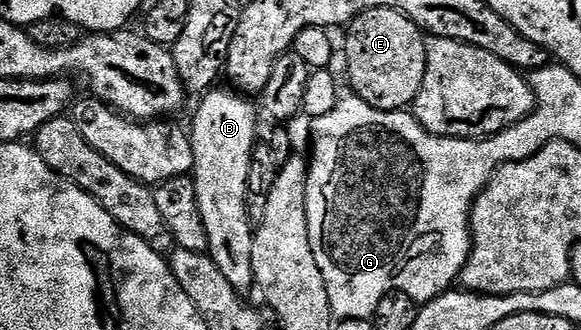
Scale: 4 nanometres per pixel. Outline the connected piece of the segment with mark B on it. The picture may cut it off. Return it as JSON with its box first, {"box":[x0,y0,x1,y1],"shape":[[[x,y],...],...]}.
{"box":[189,88,257,292],"shape":[[[212,88],[202,95],[200,102],[203,103],[195,114],[195,123],[189,126],[195,161],[193,177],[201,220],[205,220],[205,232],[209,232],[207,250],[211,259],[235,290],[247,292],[255,286],[255,230],[247,214],[247,181],[251,175],[251,154],[257,145],[255,106],[250,97],[234,89],[219,89]]]}

